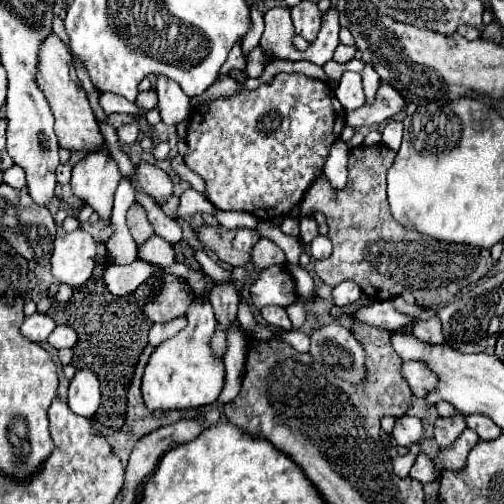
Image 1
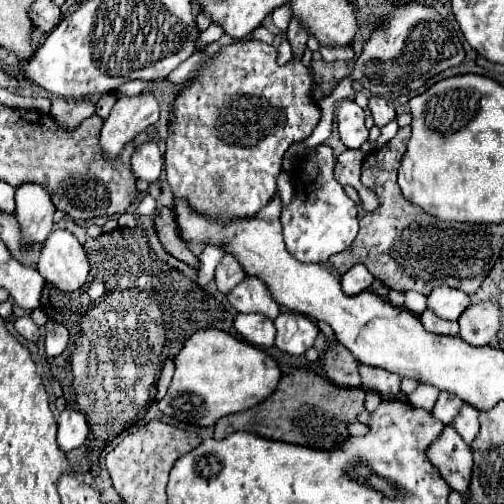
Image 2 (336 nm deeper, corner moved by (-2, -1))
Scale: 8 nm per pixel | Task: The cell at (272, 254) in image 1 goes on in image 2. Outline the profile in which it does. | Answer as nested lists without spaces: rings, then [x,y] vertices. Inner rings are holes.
[[[226,255],[226,259],[222,259],[216,267],[216,275],[214,275],[214,281],[216,281],[216,287],[220,293],[228,293],[234,285],[238,285],[240,281],[244,279],[244,271],[242,267],[238,267],[238,261],[232,259],[230,255]]]

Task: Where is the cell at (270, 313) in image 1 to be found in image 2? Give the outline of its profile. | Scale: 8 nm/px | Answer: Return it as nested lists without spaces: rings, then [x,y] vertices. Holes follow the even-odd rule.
[[[258,313],[236,315],[234,327],[242,339],[254,347],[272,347],[274,345],[274,323]]]

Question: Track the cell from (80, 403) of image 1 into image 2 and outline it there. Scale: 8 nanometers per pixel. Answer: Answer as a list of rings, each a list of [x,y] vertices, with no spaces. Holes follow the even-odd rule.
[[[64,409],[58,417],[58,445],[64,453],[70,453],[84,445],[88,435],[86,417],[80,411]]]

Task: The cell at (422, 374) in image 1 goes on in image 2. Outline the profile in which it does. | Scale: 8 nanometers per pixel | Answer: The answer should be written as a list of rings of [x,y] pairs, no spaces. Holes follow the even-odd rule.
[[[368,365],[358,367],[362,377],[362,387],[370,391],[378,391],[382,397],[394,397],[400,393],[400,377],[386,369],[376,369]]]

